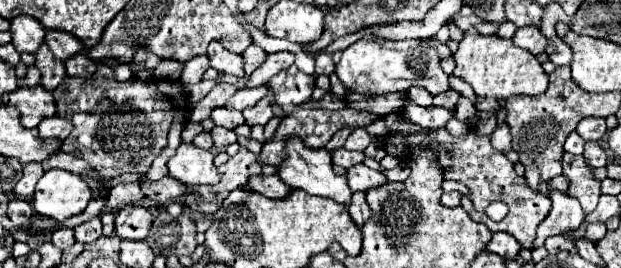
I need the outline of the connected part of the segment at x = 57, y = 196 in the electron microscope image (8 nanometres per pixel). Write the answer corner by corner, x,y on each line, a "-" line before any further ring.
47,170
37,182
33,194
33,208
41,216
65,220
73,214
81,214
91,200
89,184
67,170

